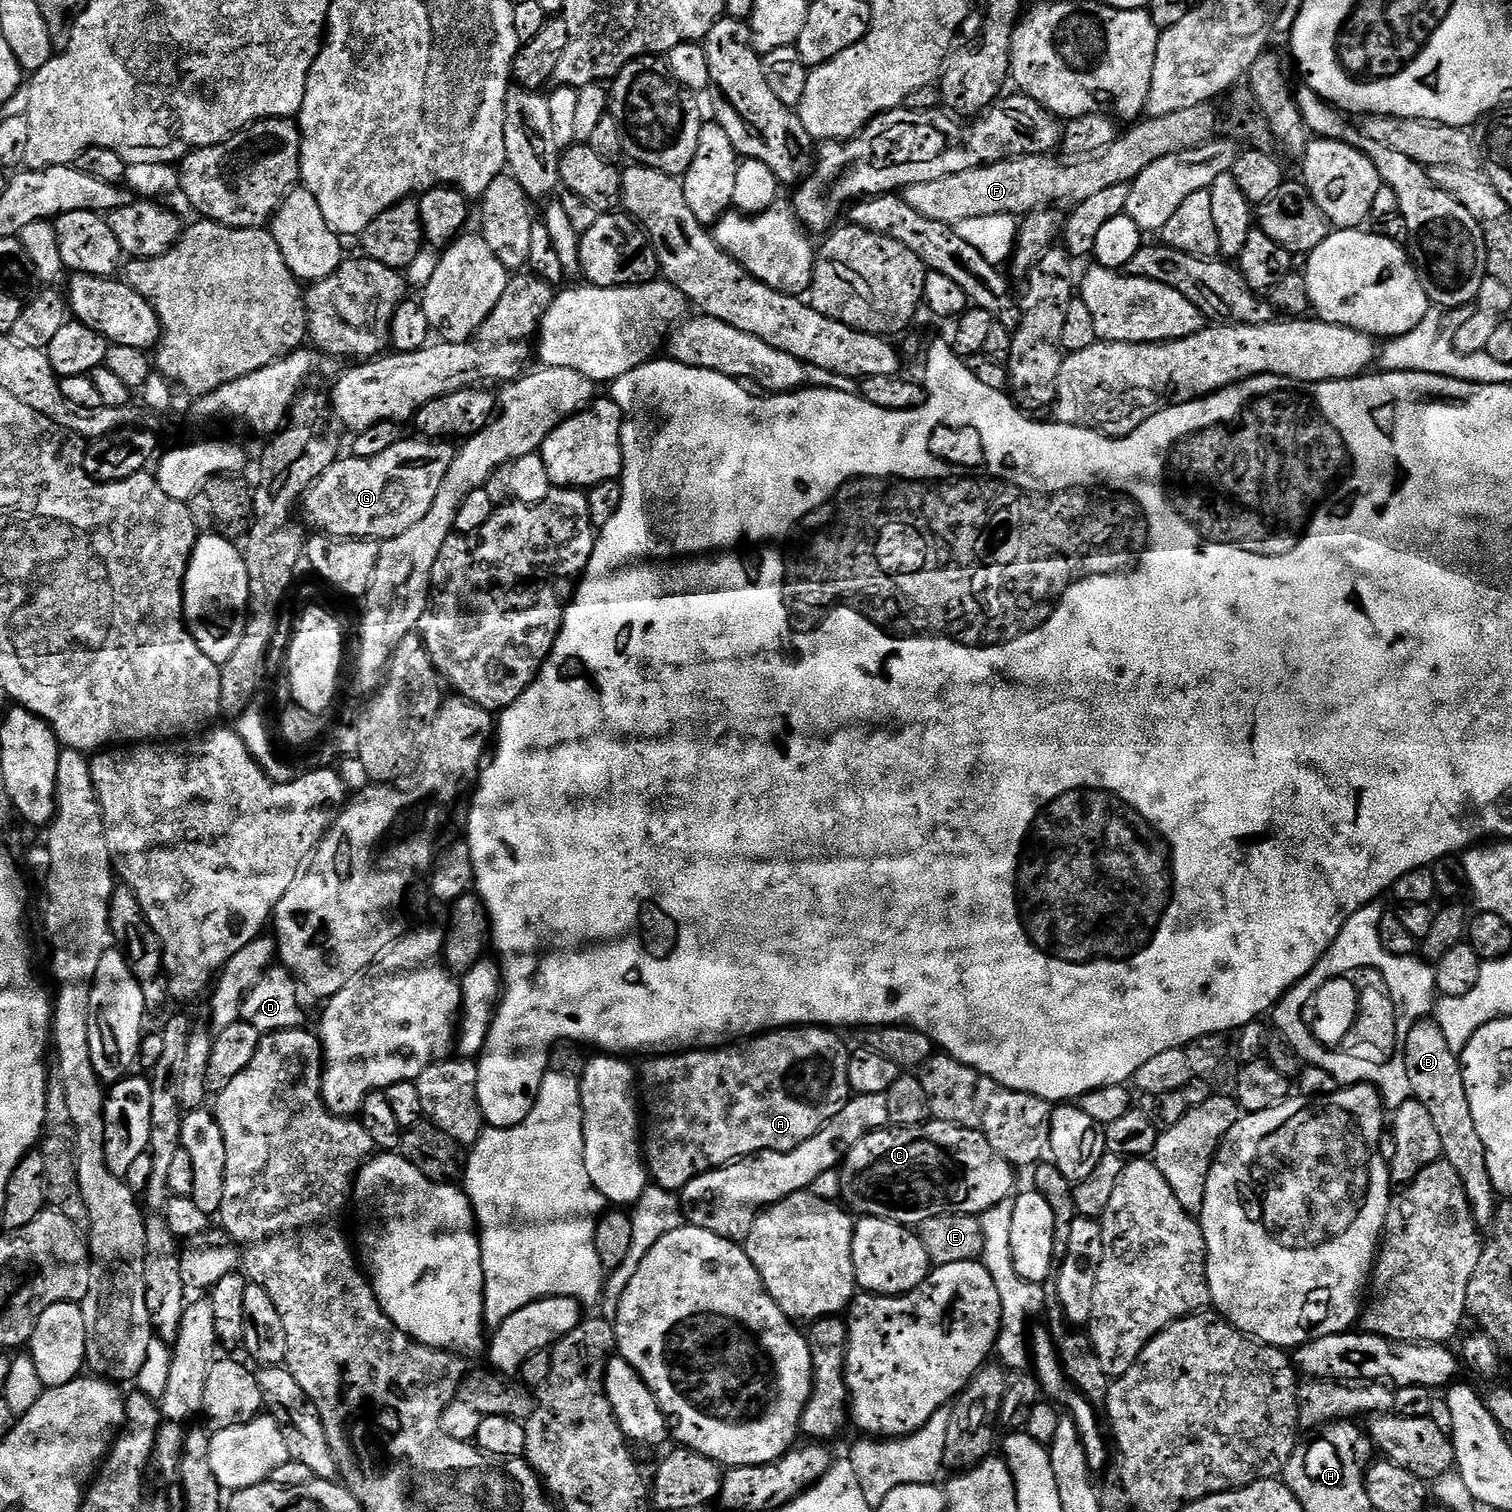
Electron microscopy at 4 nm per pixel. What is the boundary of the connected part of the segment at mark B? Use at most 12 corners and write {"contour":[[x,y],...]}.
{"contour":[[1435,1019],[1403,1037],[1410,1090],[1442,1138],[1476,1227],[1496,1218],[1460,1057]]}

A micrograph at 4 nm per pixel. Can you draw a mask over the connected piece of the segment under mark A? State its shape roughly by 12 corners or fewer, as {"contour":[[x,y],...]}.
{"contour":[[839,1031],[645,1059],[655,1187],[814,1138],[853,1095]]}

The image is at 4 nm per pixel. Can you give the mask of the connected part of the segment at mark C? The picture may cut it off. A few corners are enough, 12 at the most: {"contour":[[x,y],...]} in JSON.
{"contour":[[934,1119],[844,1155],[853,1213],[918,1226],[1017,1191],[983,1132]]}

